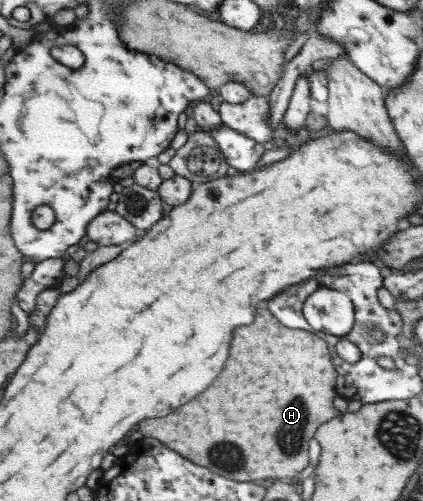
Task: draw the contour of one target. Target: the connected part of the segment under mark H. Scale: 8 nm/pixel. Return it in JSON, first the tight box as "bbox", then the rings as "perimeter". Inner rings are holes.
{"bbox":[139,306,336,482],"perimeter":[[[263,306],[255,312],[251,326],[239,326],[235,330],[231,358],[227,358],[219,382],[169,416],[140,422],[139,432],[146,439],[159,440],[193,463],[214,472],[219,470],[219,475],[227,474],[227,478],[239,482],[261,482],[266,478],[289,481],[307,466],[307,442],[313,438],[315,428],[335,417],[332,400],[336,395],[336,378],[327,344],[321,335],[281,326]]]}

